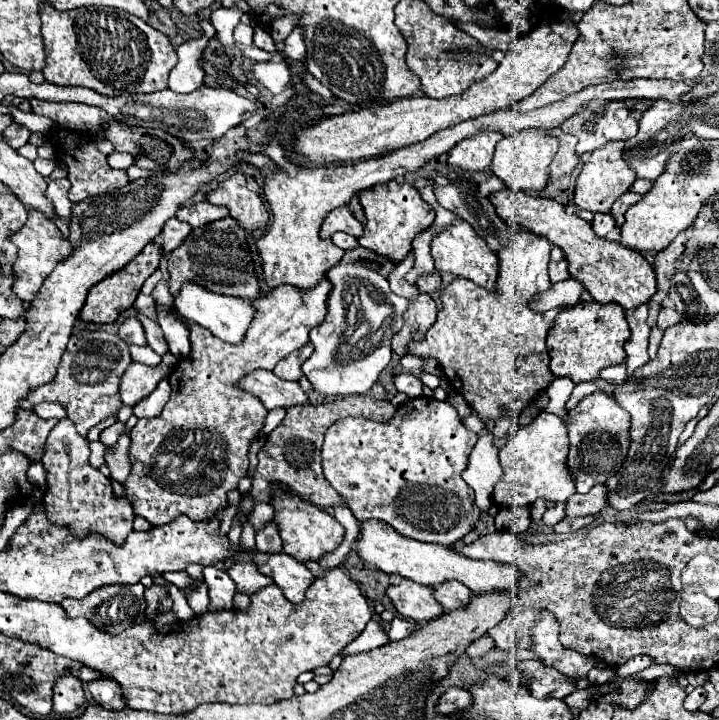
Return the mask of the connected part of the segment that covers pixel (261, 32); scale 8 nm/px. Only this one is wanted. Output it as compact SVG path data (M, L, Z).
M253 26L253 44L257 46L257 48L261 48L261 50L265 50L265 52L275 52L277 50L277 44L273 42L273 38L265 32L265 28L261 28L261 26Z

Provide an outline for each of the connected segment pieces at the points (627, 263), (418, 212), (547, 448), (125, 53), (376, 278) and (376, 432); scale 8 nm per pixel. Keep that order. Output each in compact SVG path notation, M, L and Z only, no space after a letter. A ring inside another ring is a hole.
M509 188L489 194L489 202L495 206L497 216L505 224L525 228L531 234L547 238L553 246L559 246L565 254L565 260L569 262L571 276L581 280L599 304L617 302L623 310L631 310L641 304L647 304L653 298L657 290L657 280L651 264L639 252L633 252L619 242L599 238L591 230L591 224L587 220L569 214L563 204L547 198L529 196L525 192L515 192Z
M391 180L387 184L373 186L369 190L359 192L359 200L367 218L363 224L365 234L359 238L359 244L383 258L389 258L393 264L399 264L401 260L405 260L405 256L411 252L413 238L419 232L427 230L435 220L433 208L425 204L417 188L407 182L397 184L395 180Z
M541 412L529 426L521 426L509 442L499 450L503 466L503 478L493 490L493 502L497 506L531 506L535 500L545 498L553 502L565 502L575 494L575 484L565 464L569 452L569 438L563 420L555 414Z
M51 4L41 8L47 64L41 70L45 82L57 86L83 86L103 96L149 94L167 88L177 52L169 38L141 18L117 8L77 8L59 12Z
M347 262L337 264L327 272L327 280L331 280L331 292L327 300L327 316L325 320L315 326L309 334L311 344L315 346L311 358L303 364L303 374L313 384L313 388L323 396L347 396L347 394L367 394L371 386L377 382L381 370L391 360L391 340L403 326L403 312L409 306L409 300L403 296L397 296L391 292L387 278L383 278L379 272L367 268L361 262ZM363 286L367 286L367 300L363 296Z
M421 396L405 400L389 422L373 422L367 418L337 420L325 432L325 442L321 448L323 474L343 496L359 522L375 518L387 522L407 538L453 546L479 522L479 508L473 500L475 494L461 478L477 438L479 436L475 432L465 430L457 410L451 404Z

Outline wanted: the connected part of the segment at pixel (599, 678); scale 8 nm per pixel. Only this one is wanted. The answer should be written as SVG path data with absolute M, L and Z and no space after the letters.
M593 668L587 674L587 679L591 685L601 685L613 679L616 671L613 668L606 668L605 670L600 668Z

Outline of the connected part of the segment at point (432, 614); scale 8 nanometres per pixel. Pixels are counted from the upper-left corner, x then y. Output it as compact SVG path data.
M403 580L397 586L389 586L387 594L393 600L397 614L403 618L429 622L445 614L441 604L433 598L433 588L419 586L413 580Z

